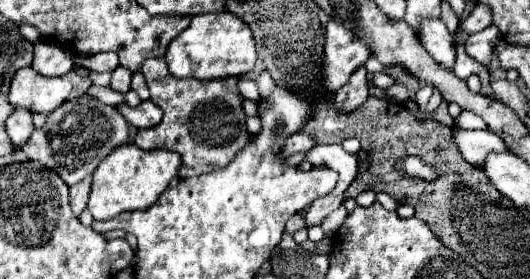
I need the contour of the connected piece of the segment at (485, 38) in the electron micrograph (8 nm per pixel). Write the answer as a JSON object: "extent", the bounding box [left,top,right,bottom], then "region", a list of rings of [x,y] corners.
{"extent":[466,26,502,70],"region":[[[488,26],[482,32],[470,34],[470,38],[466,42],[466,54],[470,58],[474,58],[476,62],[480,62],[488,70],[490,62],[492,62],[494,48],[500,42],[500,38],[502,38],[502,34],[500,34],[500,30],[496,26]]]}

